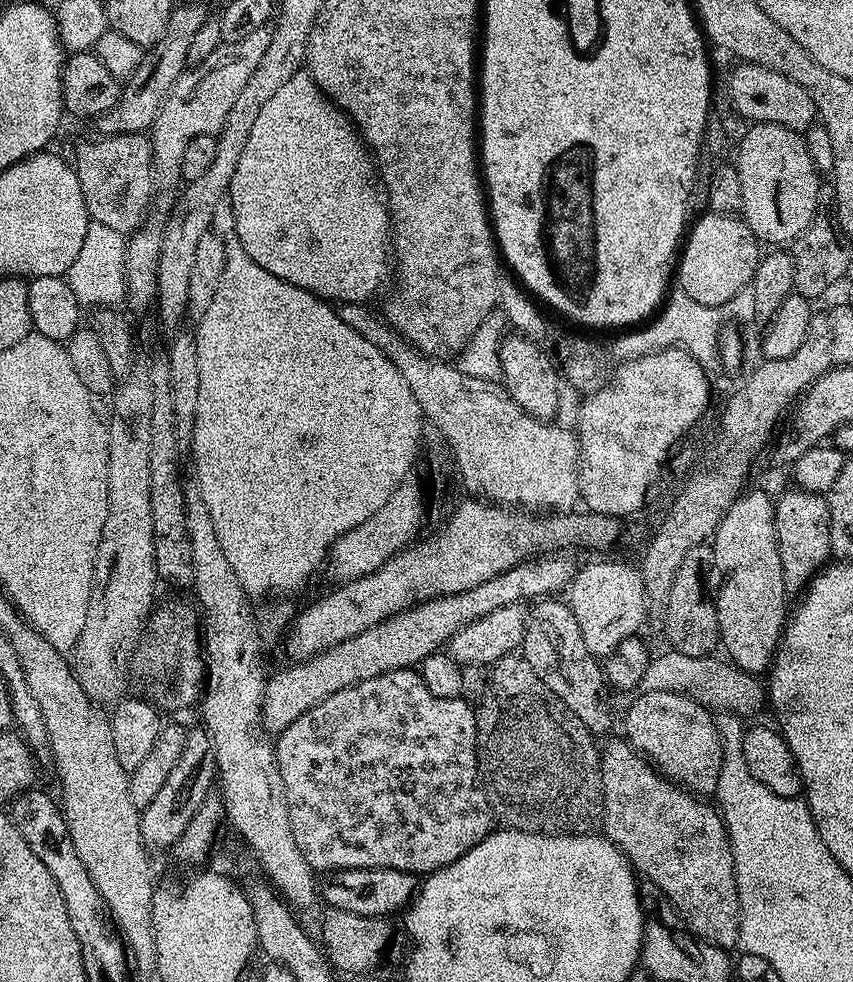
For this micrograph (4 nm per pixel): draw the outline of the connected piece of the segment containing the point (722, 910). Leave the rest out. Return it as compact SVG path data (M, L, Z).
M623 739L620 740L603 745L599 759L604 787L603 835L624 853L628 863L641 877L644 875L662 895L668 896L669 902L680 911L681 918L697 932L695 935L705 945L725 950L735 949L740 939L740 903L732 843L728 840L723 816L711 803L708 805L704 801L707 799L683 787L673 786L662 778L661 773L641 753Z

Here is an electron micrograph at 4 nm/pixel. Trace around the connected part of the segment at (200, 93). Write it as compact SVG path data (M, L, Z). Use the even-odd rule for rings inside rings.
M261 30L242 38L242 42L222 43L200 64L199 71L204 73L181 96L168 96L150 128L152 155L157 165L179 165L186 146L193 138L215 136L220 131L222 122L226 122L226 114L230 114L230 105L234 98L238 98L242 86L246 86L250 73L258 67L266 46L270 46L271 37L271 31Z

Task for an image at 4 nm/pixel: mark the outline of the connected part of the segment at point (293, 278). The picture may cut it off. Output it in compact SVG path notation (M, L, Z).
M307 71L296 72L294 78L290 78L290 82L286 82L286 86L282 86L282 90L278 90L278 94L274 94L262 106L262 110L258 110L258 118L254 121L254 128L250 130L250 142L246 142L246 150L242 150L242 158L234 170L230 201L232 200L232 220L236 223L235 239L240 241L244 253L253 262L262 266L262 270L274 274L274 278L278 278L283 284L293 284L329 302L363 304L371 301L376 287L383 282L384 275L388 272L388 260L390 264L390 213L385 201L378 192L376 197L376 192L372 189L372 180L368 177L368 164L370 168L369 153L362 143L360 133L350 123L347 115L324 95Z

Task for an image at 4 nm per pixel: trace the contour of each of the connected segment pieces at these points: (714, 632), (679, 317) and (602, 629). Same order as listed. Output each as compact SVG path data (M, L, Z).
M697 547L685 556L681 568L671 583L670 592L662 601L664 607L664 636L671 647L682 654L706 656L717 651L720 644L720 623L715 603L709 599L710 592L704 589L704 564L700 559L706 556L703 547Z
M752 282L742 286L734 297L720 308L703 306L680 287L675 287L672 291L657 315L658 320L648 330L626 334L613 340L610 352L615 359L618 357L618 360L625 361L632 359L633 356L644 356L658 348L682 347L687 349L702 366L708 368L712 363L715 365L719 359L718 335L725 325L724 319L738 318L742 322L752 322L756 318L755 287Z
M600 560L597 564L586 565L581 572L579 569L572 577L567 596L566 603L574 618L578 618L578 630L582 630L582 642L586 642L586 650L597 658L611 657L618 642L637 635L644 611L650 606L639 567L631 568L620 560Z

